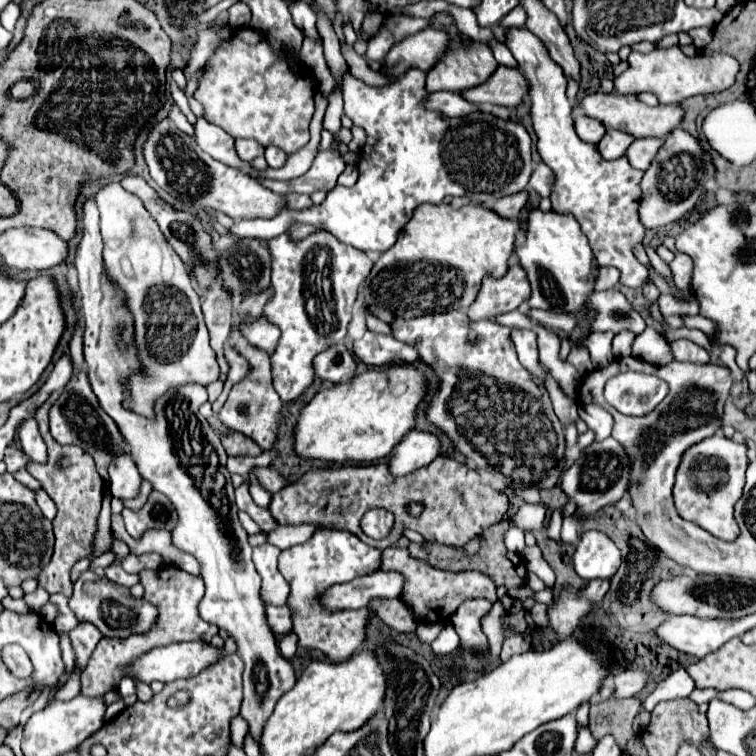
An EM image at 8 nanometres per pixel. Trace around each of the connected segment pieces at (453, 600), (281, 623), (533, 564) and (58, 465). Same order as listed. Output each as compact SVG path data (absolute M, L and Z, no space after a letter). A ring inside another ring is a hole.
M407 548L383 550L381 570L397 570L403 574L405 582L403 582L403 592L399 594L399 598L403 604L407 604L407 608L411 608L413 616L419 622L427 622L427 624L439 622L441 624L441 622L449 620L449 616L459 608L459 604L469 600L469 598L487 598L491 602L497 600L495 582L489 576L483 576L481 572L467 572L467 578L453 578L453 582L451 582L451 578L445 578L443 570L431 568L429 564L411 558Z
M267 606L267 622L275 634L291 632L291 608L285 606Z
M537 545L527 546L523 550L523 560L525 560L525 566L527 566L529 572L537 574L547 584L547 588L553 588L553 584L555 584L555 572L545 562L545 558L543 558L541 550Z
M51 394L47 402L35 412L35 418L39 422L41 436L47 444L47 464L35 464L29 460L27 472L39 480L41 488L51 496L51 500L57 504L57 516L53 518L53 532L55 532L55 554L49 562L47 568L39 574L39 586L45 588L49 594L63 594L71 596L73 582L71 582L71 568L79 558L89 556L91 552L91 542L93 534L97 530L97 516L101 510L101 500L103 500L103 480L95 470L93 458L83 452L79 446L61 446L55 442L55 438L49 434L49 420L47 412L51 404L57 400L57 394Z

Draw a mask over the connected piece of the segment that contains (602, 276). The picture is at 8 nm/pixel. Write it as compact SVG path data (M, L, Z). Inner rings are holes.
M599 266L599 276L595 278L595 290L609 290L613 286L617 286L619 282L619 270L617 268L609 268L609 266Z

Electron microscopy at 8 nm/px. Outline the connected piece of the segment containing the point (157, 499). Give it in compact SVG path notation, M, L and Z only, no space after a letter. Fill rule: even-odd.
M151 492L147 502L139 510L125 508L121 512L127 532L133 538L139 538L149 528L167 528L171 530L177 522L177 514L173 510L173 504L163 496L161 492Z

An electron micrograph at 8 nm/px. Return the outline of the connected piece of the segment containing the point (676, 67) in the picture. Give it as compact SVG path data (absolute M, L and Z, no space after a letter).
M679 46L671 48L659 48L649 54L631 52L629 54L629 68L615 78L615 88L621 94L639 94L639 92L651 92L659 98L661 104L677 104L681 100L687 100L697 94L715 94L731 88L735 84L735 76L739 72L739 64L733 60L733 56L727 54L697 54L693 58L685 56Z

